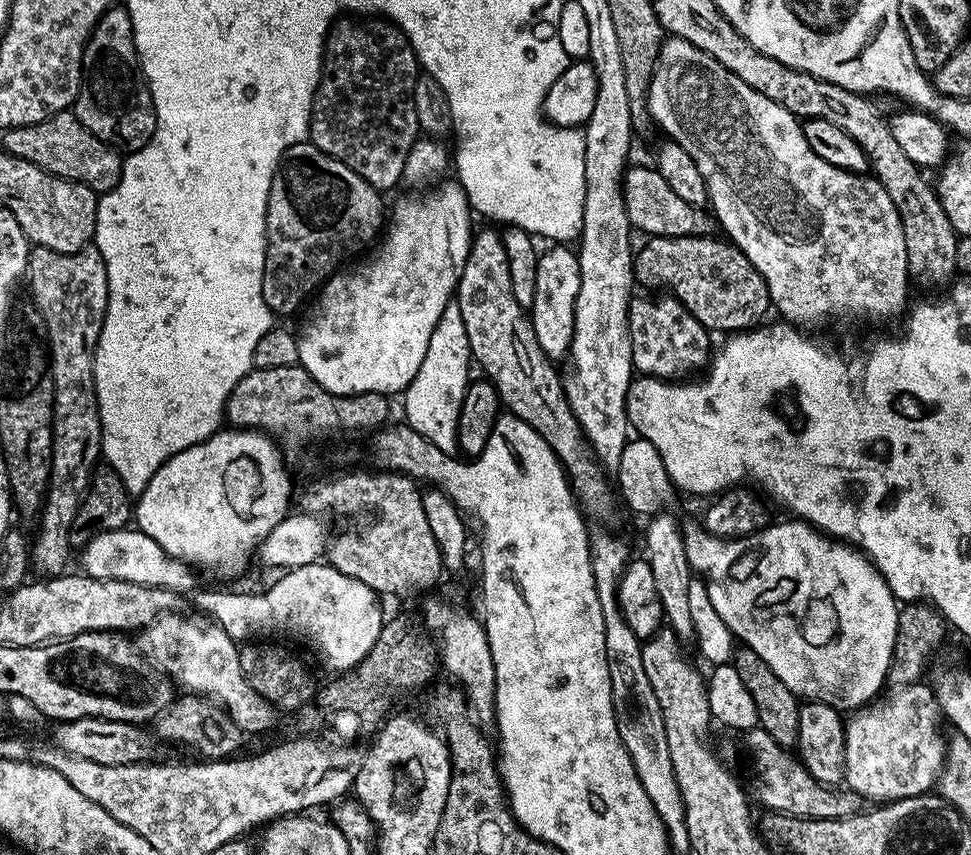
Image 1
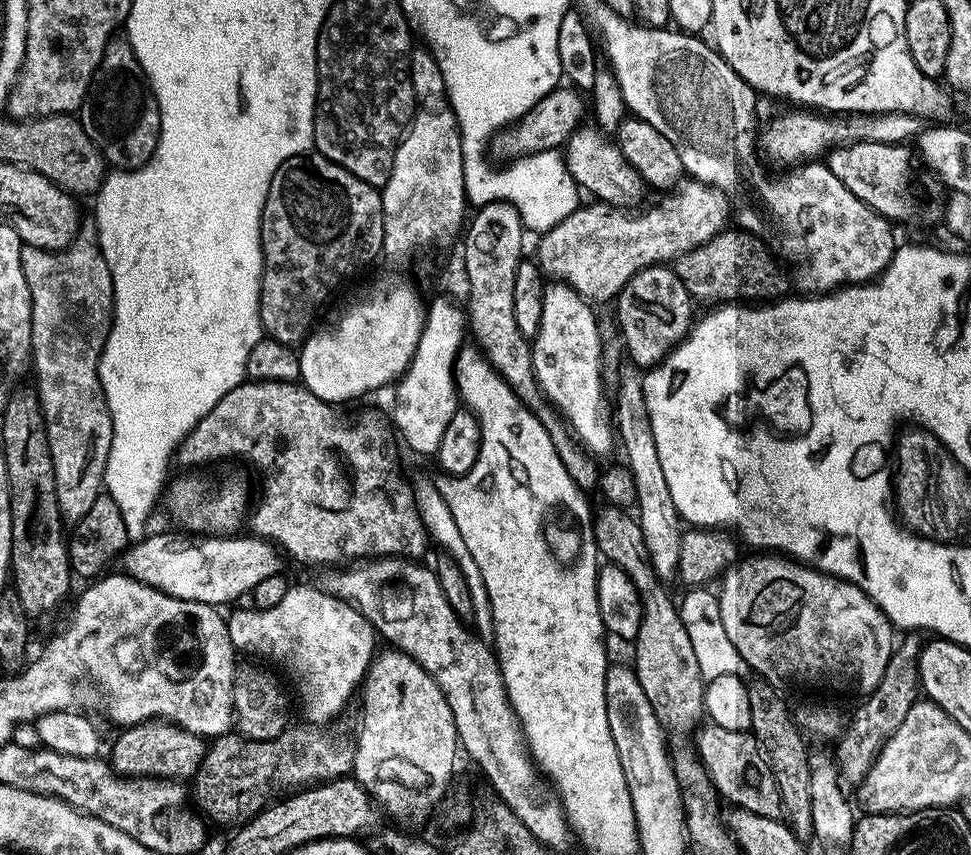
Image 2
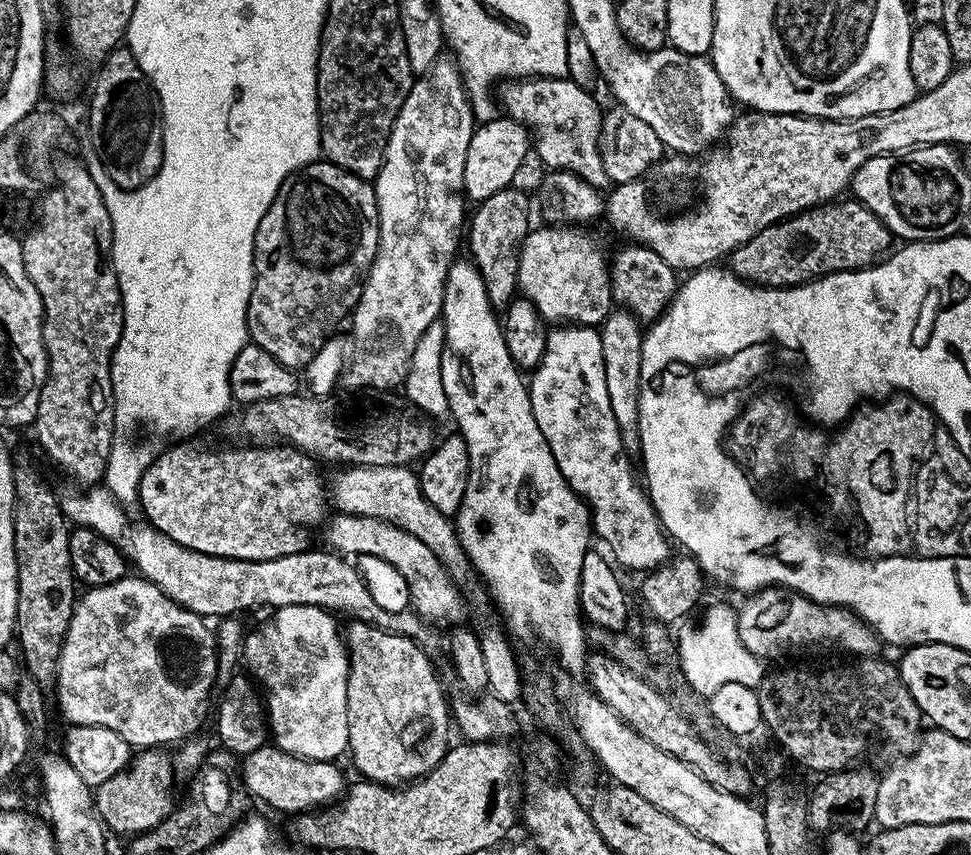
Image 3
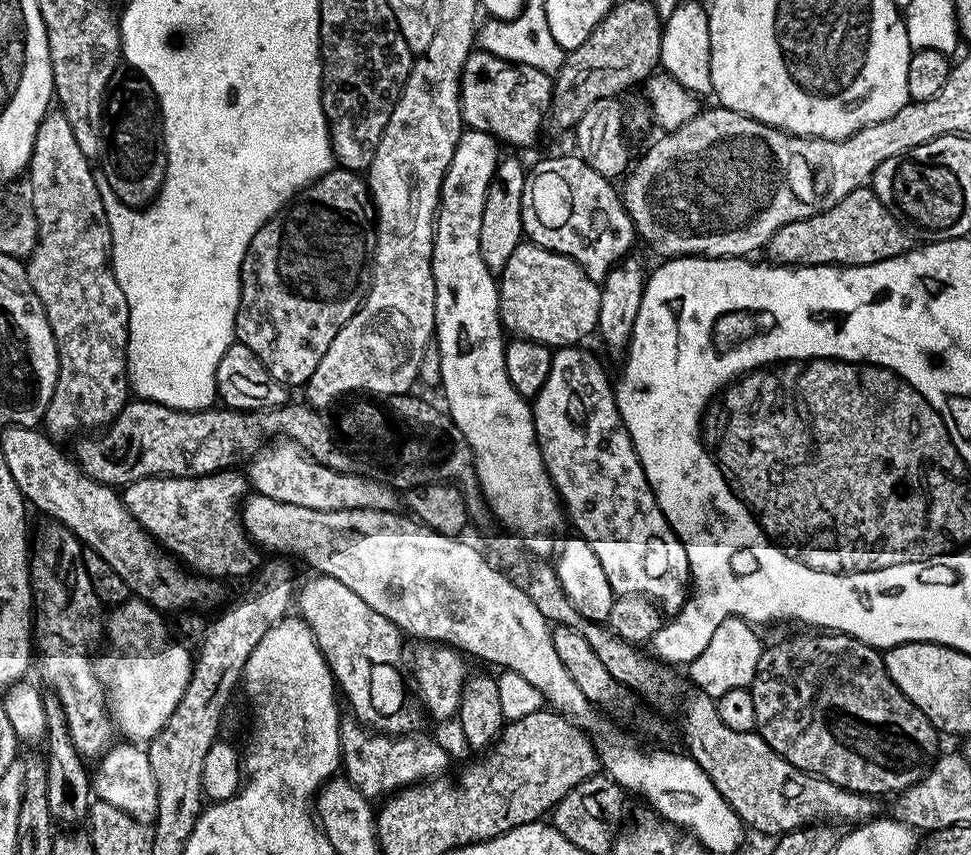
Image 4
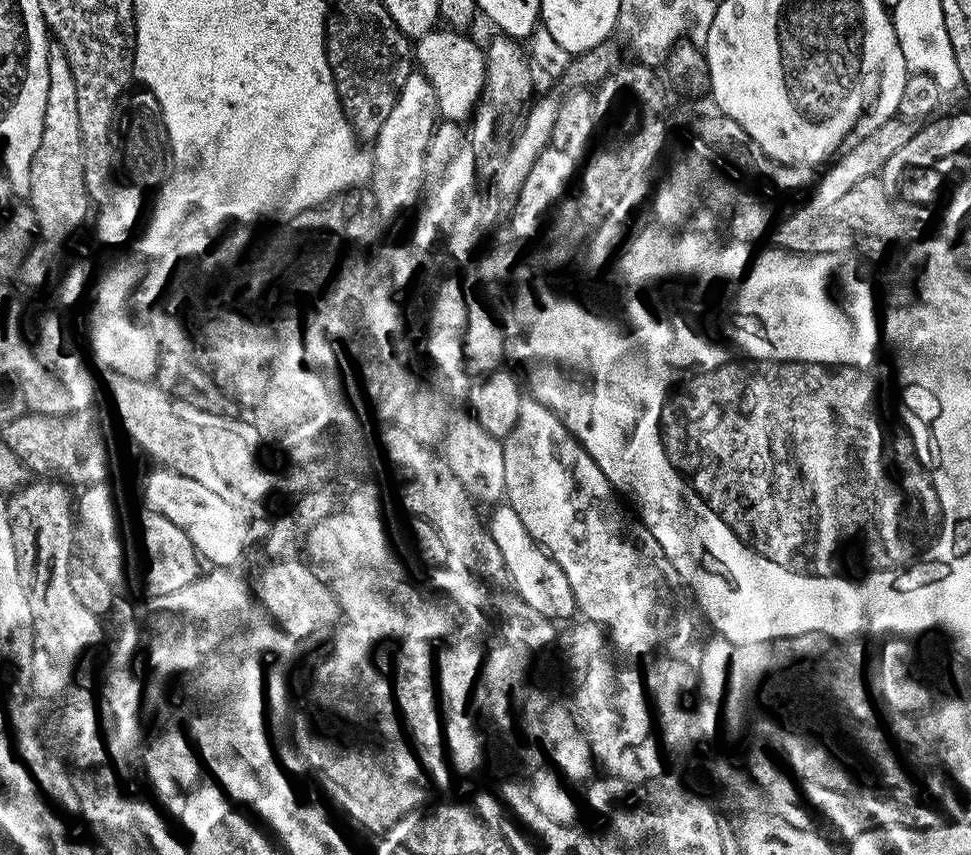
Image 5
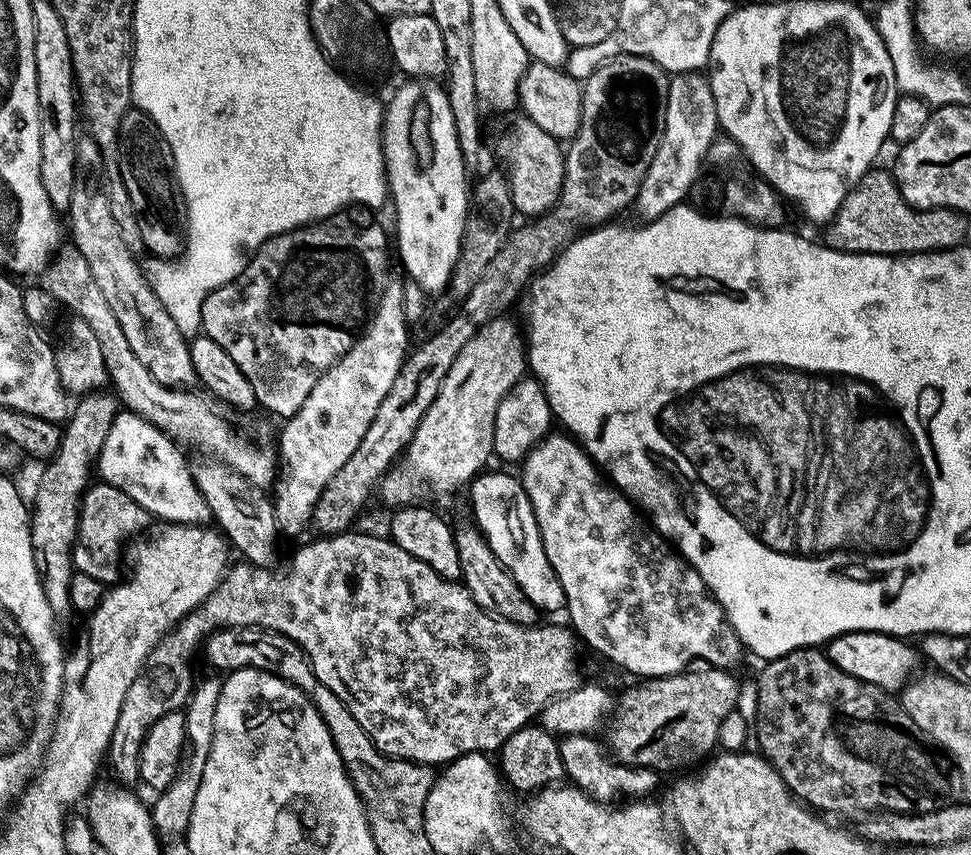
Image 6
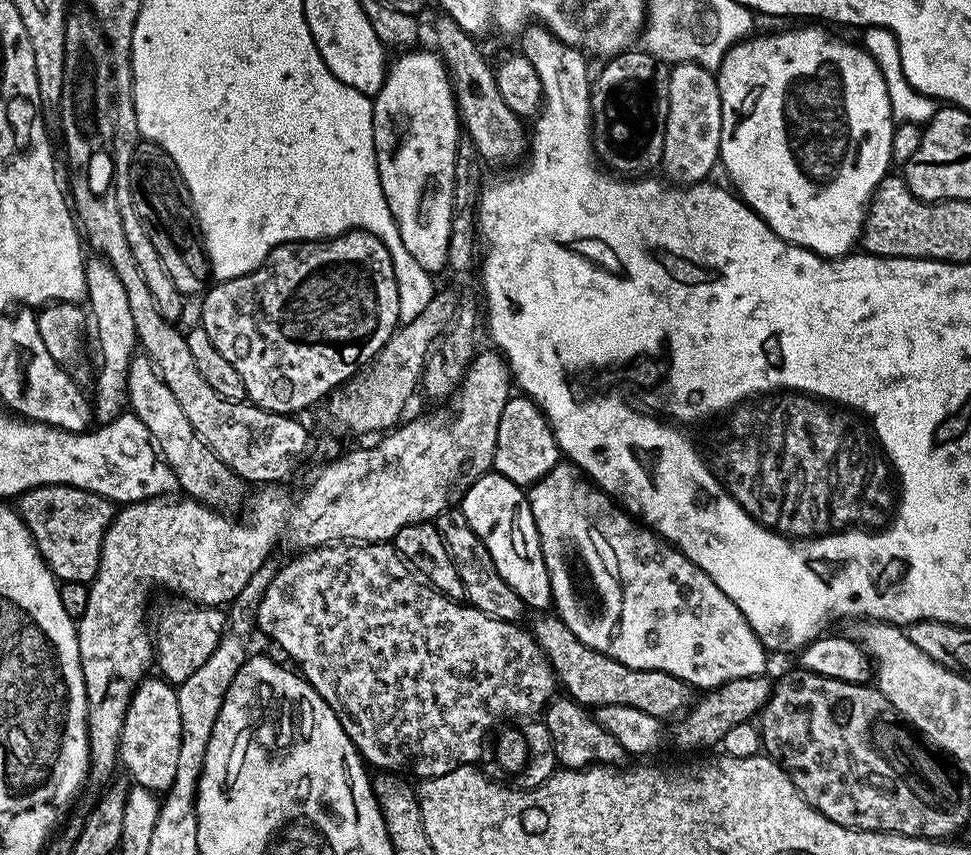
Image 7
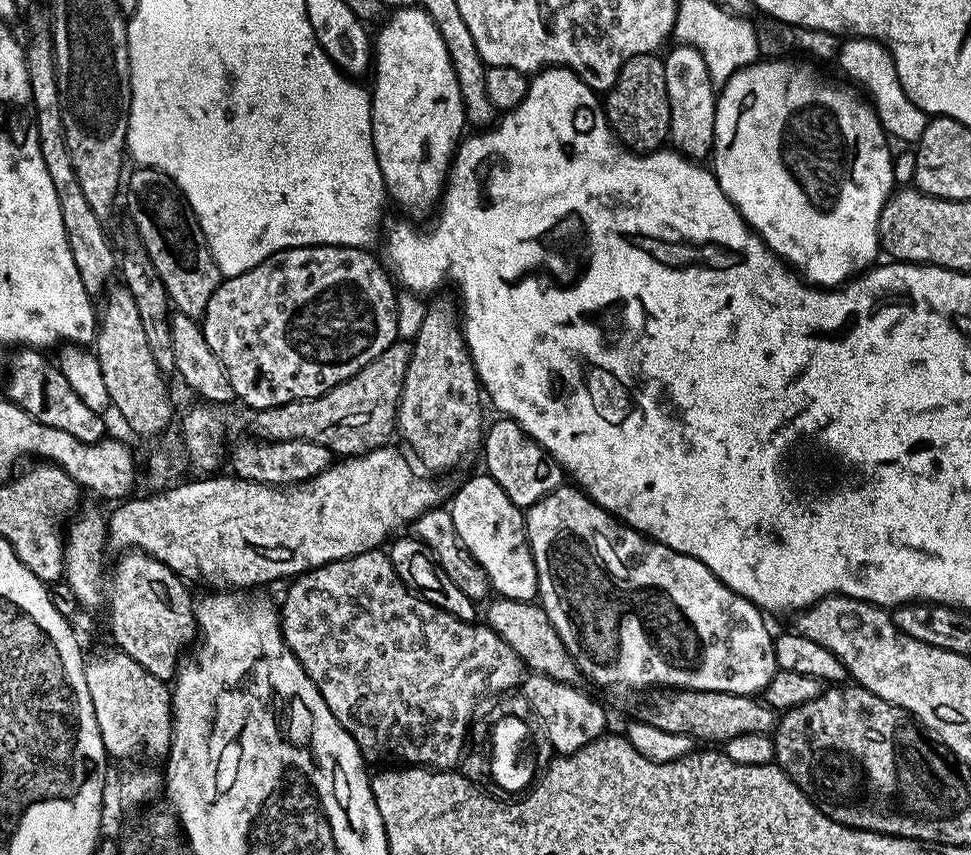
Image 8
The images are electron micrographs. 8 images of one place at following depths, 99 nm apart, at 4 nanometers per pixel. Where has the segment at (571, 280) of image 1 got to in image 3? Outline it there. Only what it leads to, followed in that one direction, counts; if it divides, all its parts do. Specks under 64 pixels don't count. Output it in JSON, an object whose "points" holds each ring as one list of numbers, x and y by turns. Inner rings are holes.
{"points":[[592,326,553,327,546,338,546,354,542,354,542,362,531,376,528,397,532,403,534,422,538,422,538,430,542,430,546,446,550,446,550,454,554,454,558,470,562,470,562,478,566,478,569,486,588,505,595,535,608,543,613,556,611,559,621,569,633,568,639,574,647,574,665,564,670,559,670,540,647,491,638,476,636,481,632,473,629,453,624,450,618,422,614,422,614,410,610,410,610,397,606,395,606,369,602,366,602,338,599,331]]}

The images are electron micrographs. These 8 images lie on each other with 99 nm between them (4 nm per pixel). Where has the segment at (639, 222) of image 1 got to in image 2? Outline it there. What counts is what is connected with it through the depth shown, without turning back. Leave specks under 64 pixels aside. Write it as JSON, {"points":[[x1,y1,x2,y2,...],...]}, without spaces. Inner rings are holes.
{"points":[[582,124,569,137,562,155,568,163,568,169,579,189,590,192,597,201,608,204,613,208,632,210,644,198,644,192,648,190,641,175,621,154,621,150,605,133,594,124]]}

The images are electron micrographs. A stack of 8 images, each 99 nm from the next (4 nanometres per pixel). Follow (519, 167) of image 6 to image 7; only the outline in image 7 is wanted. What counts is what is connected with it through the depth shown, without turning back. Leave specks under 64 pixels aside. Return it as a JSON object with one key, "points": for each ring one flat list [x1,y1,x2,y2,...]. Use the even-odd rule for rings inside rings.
{"points":[[440,14,437,18,435,47,448,69,452,92,456,95,456,108,467,139,478,150,481,161,488,163,489,160,492,164,512,166,517,163,515,160,519,156,521,159,525,155,529,147,526,124,518,114,514,114,514,110,510,110,510,106,506,106,506,102,502,102,493,65,488,65,483,50,476,45,476,40,473,33,462,30,462,26,458,26,458,22,454,22,454,18,447,14]]}

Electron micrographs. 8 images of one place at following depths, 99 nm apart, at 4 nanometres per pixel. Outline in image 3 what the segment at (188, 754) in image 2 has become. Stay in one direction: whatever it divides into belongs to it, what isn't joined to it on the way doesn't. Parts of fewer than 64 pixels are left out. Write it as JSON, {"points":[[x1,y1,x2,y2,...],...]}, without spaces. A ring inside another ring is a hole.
{"points":[[163,747,141,748,133,755,128,767,114,778,102,782,94,790,94,812,109,833,131,838,148,832,168,819,172,804,172,756]]}

